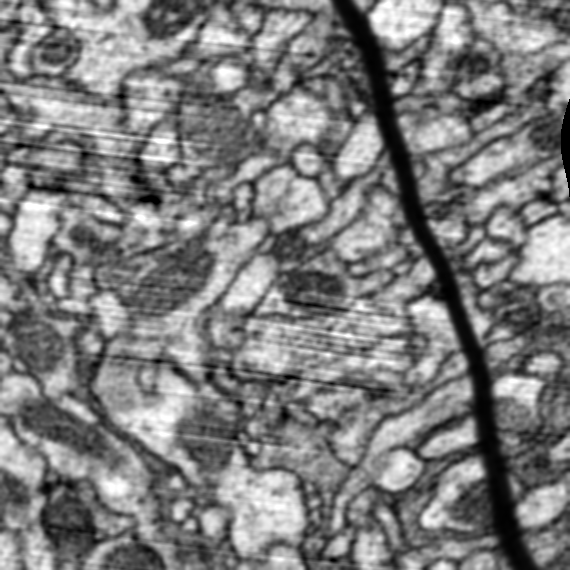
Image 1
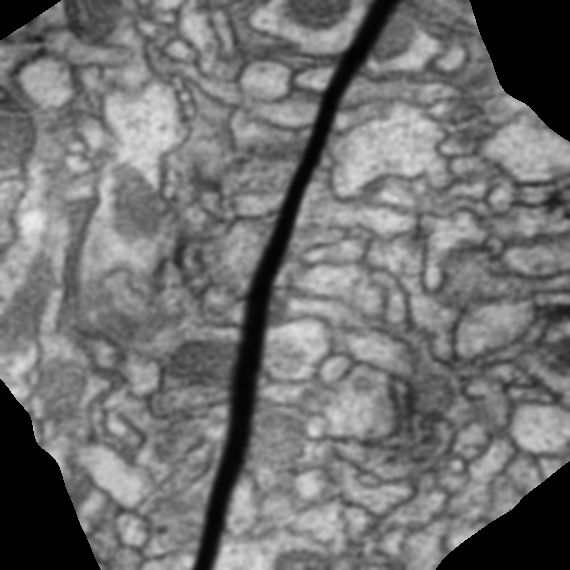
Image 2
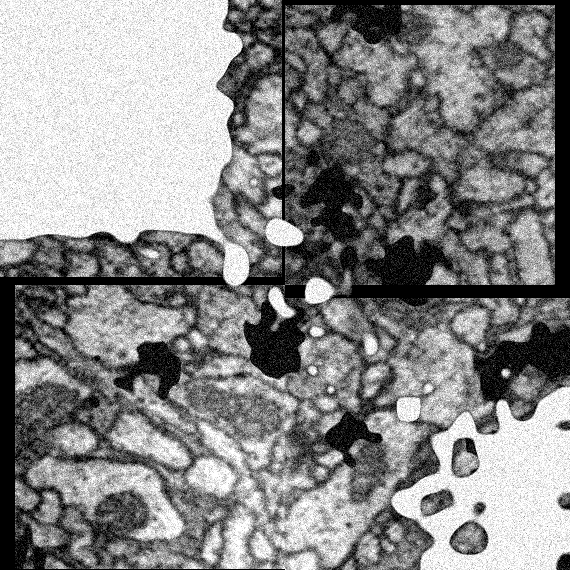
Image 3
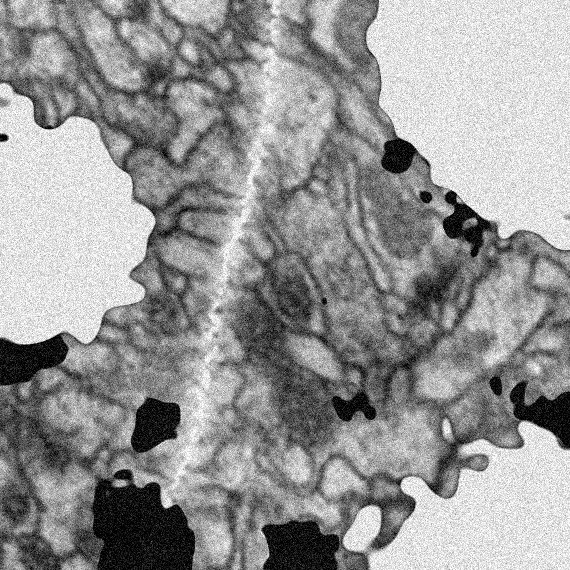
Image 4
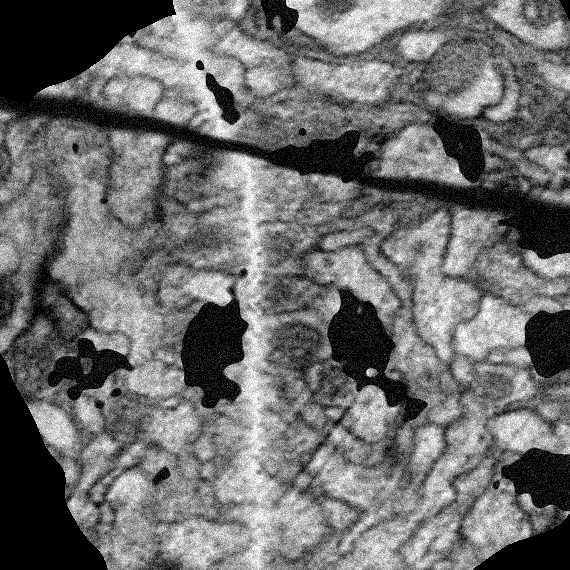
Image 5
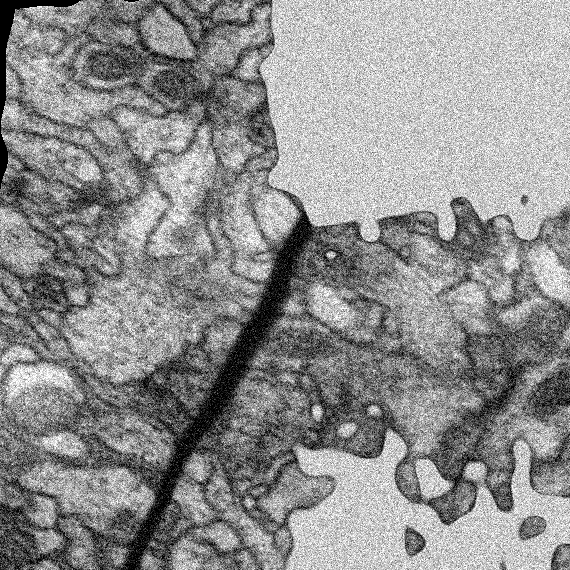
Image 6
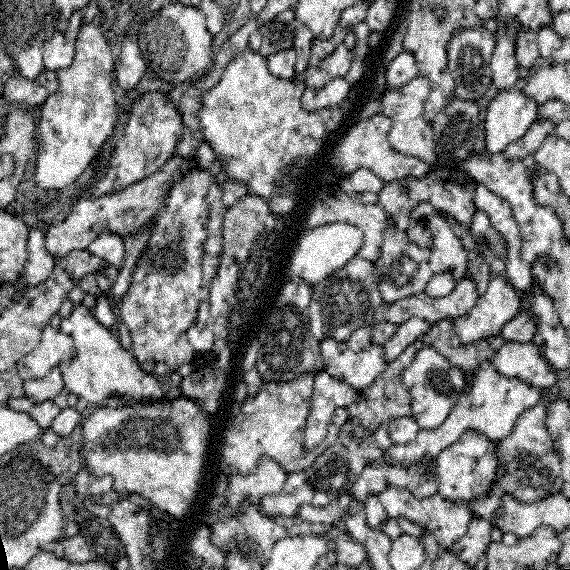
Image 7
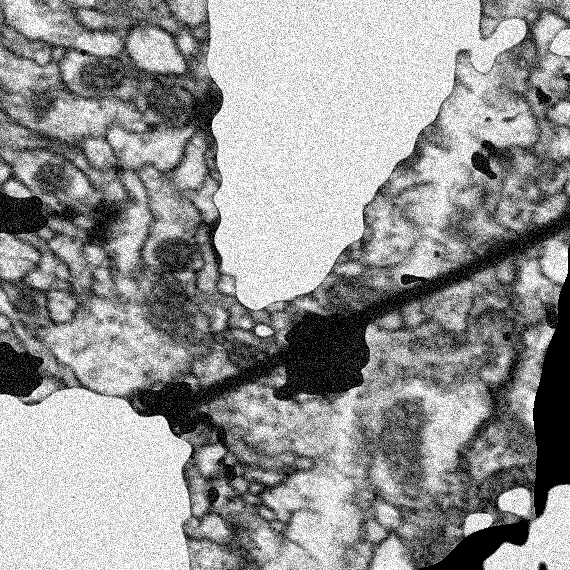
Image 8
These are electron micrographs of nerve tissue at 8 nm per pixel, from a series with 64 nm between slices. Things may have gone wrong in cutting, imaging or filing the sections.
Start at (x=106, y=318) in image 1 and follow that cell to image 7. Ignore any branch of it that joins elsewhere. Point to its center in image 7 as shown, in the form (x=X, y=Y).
(x=266, y=480)

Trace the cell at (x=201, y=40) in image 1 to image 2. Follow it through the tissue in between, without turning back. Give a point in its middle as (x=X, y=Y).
(x=325, y=524)

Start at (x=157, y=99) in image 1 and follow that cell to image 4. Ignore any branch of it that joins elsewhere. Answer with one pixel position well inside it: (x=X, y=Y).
(x=161, y=453)

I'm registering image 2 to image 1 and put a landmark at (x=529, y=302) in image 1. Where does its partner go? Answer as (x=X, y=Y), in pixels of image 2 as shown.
(x=476, y=120)

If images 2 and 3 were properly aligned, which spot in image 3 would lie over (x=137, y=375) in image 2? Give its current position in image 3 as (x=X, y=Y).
(x=473, y=329)

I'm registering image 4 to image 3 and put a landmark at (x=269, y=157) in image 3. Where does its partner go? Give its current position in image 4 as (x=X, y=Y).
(x=167, y=280)

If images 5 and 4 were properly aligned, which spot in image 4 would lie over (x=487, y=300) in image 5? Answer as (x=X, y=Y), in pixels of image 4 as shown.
(x=128, y=141)

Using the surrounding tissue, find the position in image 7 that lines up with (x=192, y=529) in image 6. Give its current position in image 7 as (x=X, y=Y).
(x=40, y=238)

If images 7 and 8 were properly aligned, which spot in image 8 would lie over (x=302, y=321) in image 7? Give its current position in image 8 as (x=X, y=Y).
(x=340, y=281)

